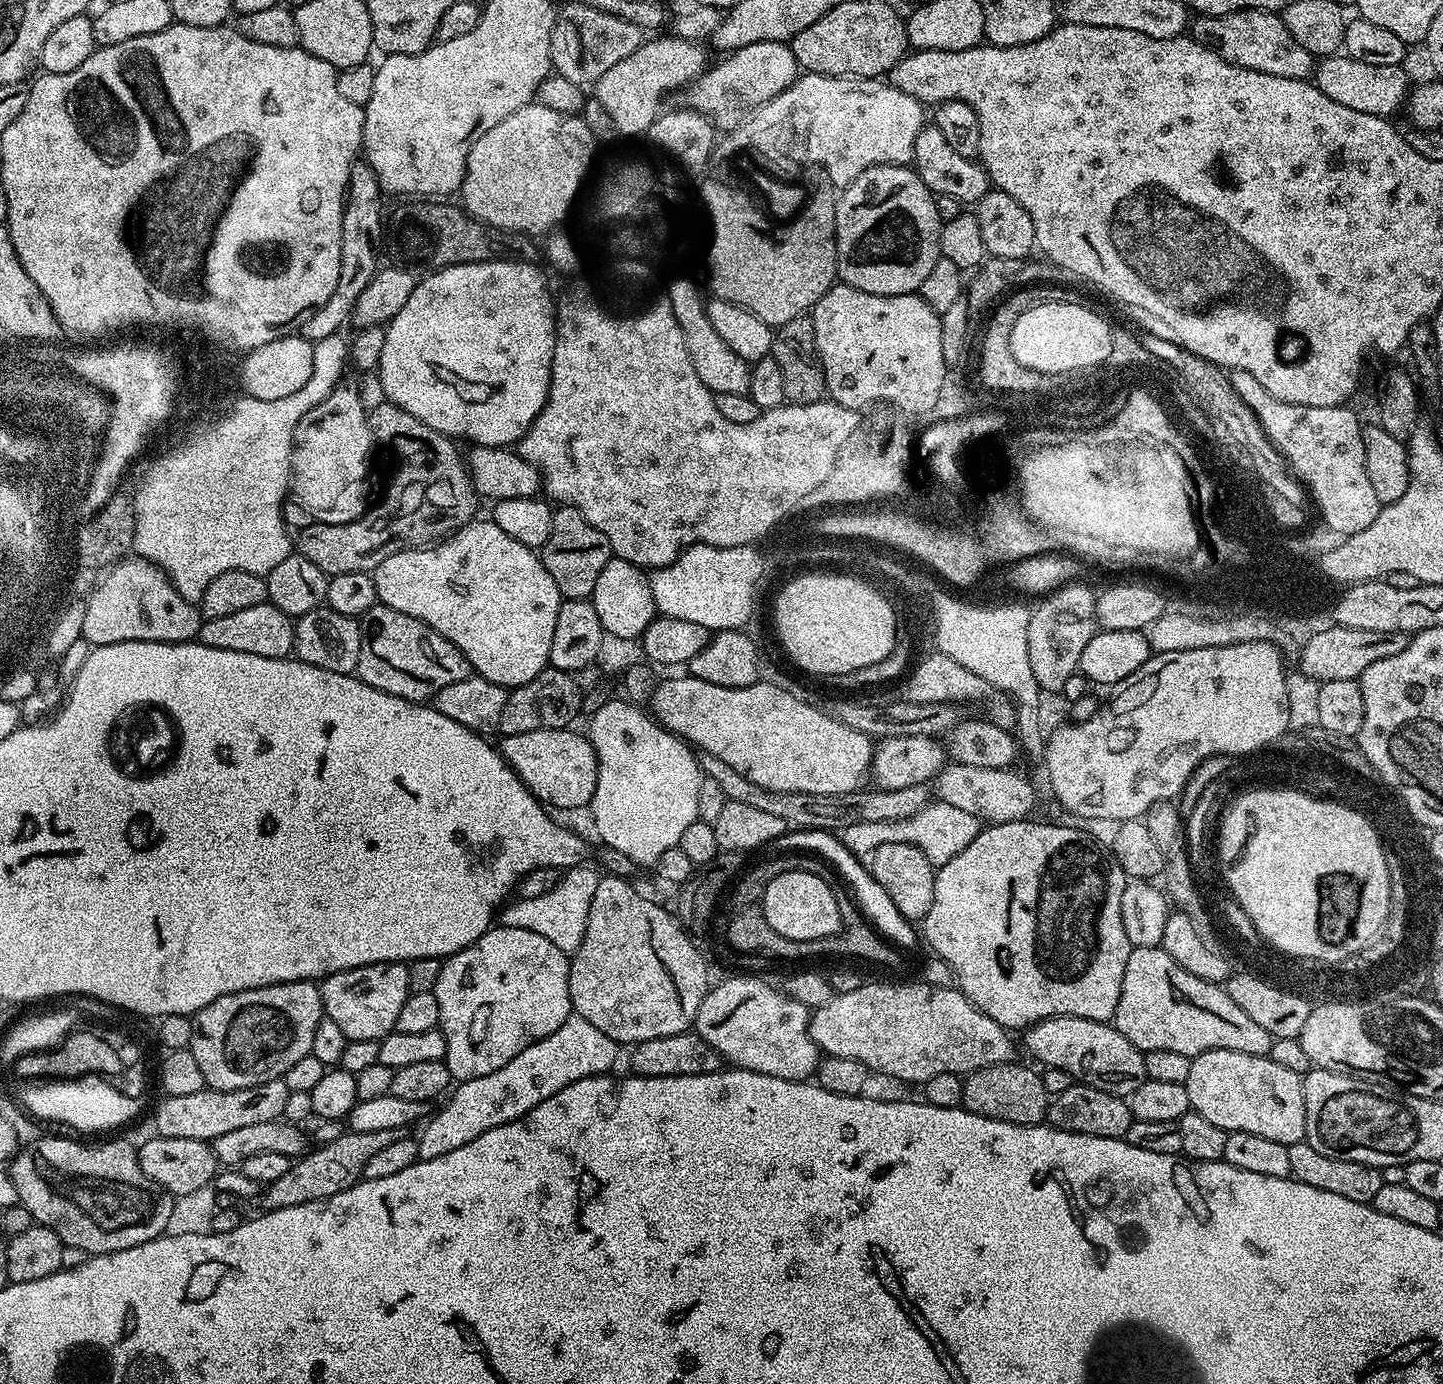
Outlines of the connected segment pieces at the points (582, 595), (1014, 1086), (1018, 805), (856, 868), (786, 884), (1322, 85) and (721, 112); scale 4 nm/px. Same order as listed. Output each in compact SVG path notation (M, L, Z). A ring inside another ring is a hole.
M560 506L553 511L550 538L546 538L544 543L542 559L564 600L588 600L599 574L606 569L606 564L612 558L612 547L606 534L590 526L590 522L586 522L577 508Z
M1009 1062L980 1068L977 1072L963 1077L964 1103L969 1112L994 1118L1011 1124L1042 1124L1048 1114L1050 1097L1037 1069L1027 1068L1024 1064Z
M955 762L945 763L934 781L935 799L976 816L985 825L1029 819L1035 813L1032 811L1036 808L1036 788L1022 773L1012 771L1011 767L979 768Z
M801 829L790 830L779 836L772 843L772 848L775 853L784 854L787 852L807 852L816 855L822 859L834 871L838 872L841 878L846 882L849 895L855 901L857 908L859 908L861 915L865 921L886 940L893 945L902 948L902 946L912 945L918 934L913 930L915 928L904 915L898 910L897 906L890 899L890 894L872 876L869 867L853 852L851 852L846 845L842 843L837 835L831 831L823 829Z
M802 870L778 874L778 878L770 880L762 889L758 906L763 910L766 922L770 922L772 929L778 930L782 938L817 940L823 936L835 936L842 928L840 896L828 882L825 877Z
M1347 54L1323 57L1315 65L1314 83L1326 94L1334 98L1341 106L1350 106L1350 110L1362 110L1362 114L1374 114L1385 118L1395 117L1400 107L1405 107L1410 96L1408 76L1401 65L1370 66L1370 62L1358 62Z
M778 40L754 42L736 49L721 64L713 63L688 84L686 104L693 112L707 116L717 129L731 130L739 126L754 109L782 94L782 90L790 87L801 72L800 64L787 43Z

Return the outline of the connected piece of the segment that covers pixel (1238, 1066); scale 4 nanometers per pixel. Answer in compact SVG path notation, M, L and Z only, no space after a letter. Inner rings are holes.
M1210 1050L1192 1057L1186 1085L1191 1111L1229 1132L1258 1134L1273 1142L1296 1144L1306 1130L1306 1098L1301 1076L1278 1066L1268 1055L1255 1056L1234 1050Z

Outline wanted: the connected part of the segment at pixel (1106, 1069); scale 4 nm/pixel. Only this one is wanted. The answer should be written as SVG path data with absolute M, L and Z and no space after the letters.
M1052 1016L1048 1020L1039 1020L1031 1028L1023 1029L1022 1036L1024 1036L1025 1050L1034 1059L1041 1060L1041 1065L1066 1070L1066 1074L1070 1074L1073 1081L1089 1084L1098 1090L1106 1090L1106 1094L1127 1098L1147 1079L1143 1053L1134 1046L1134 1042L1130 1042L1130 1038L1126 1038L1111 1023L1103 1020L1087 1020L1077 1016Z

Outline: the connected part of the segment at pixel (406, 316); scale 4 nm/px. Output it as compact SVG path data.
M483 260L477 264L451 264L448 268L437 268L417 283L415 290L406 298L406 304L394 314L384 329L385 341L382 345L378 373L380 388L384 391L383 399L396 404L402 411L408 411L419 422L444 436L457 441L469 440L467 443L481 448L502 448L512 446L527 432L536 420L536 415L544 408L544 403L552 381L552 359L556 345L556 304L554 296L548 293L548 284L542 273L532 262L519 260Z

